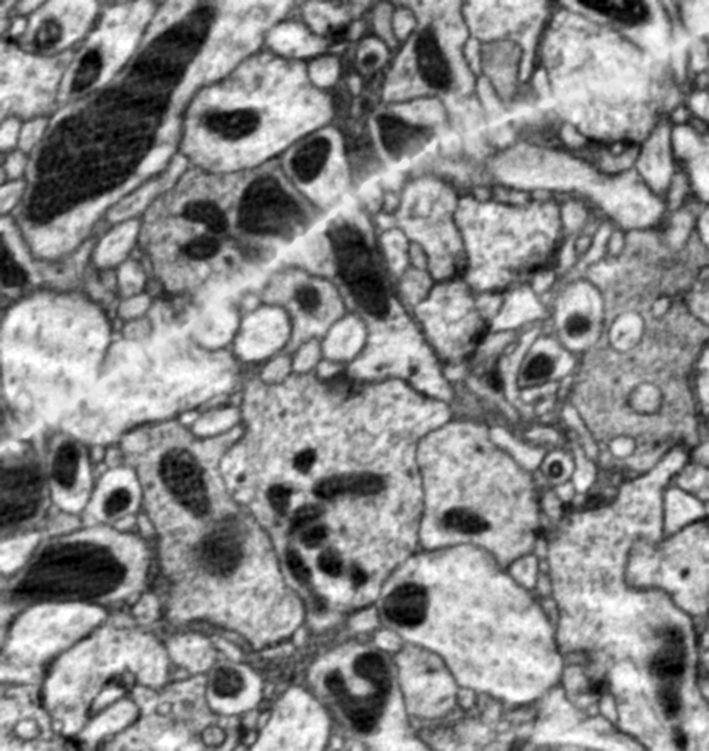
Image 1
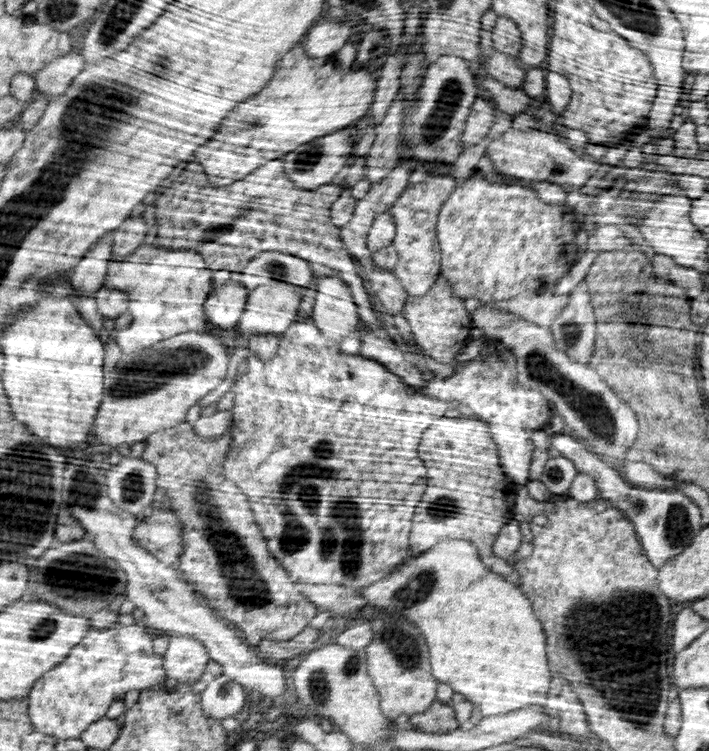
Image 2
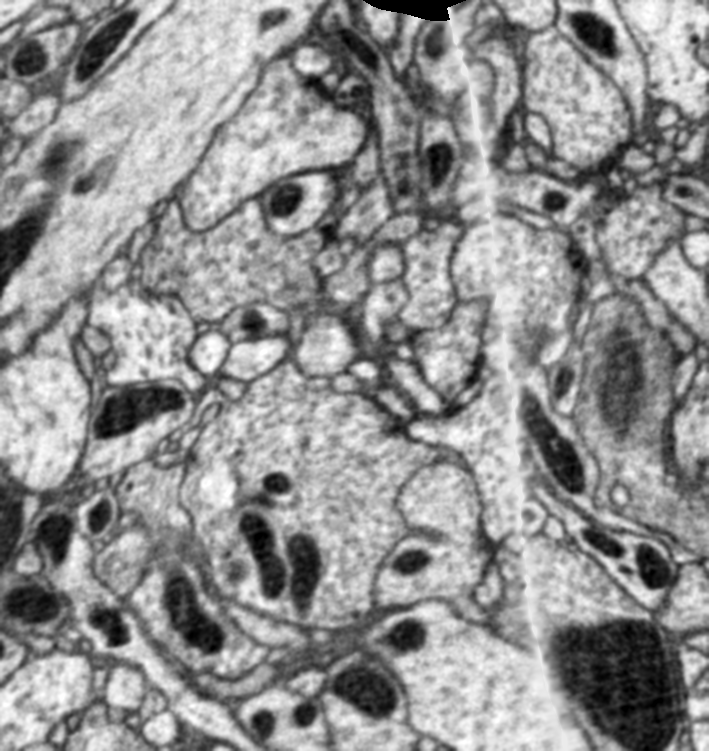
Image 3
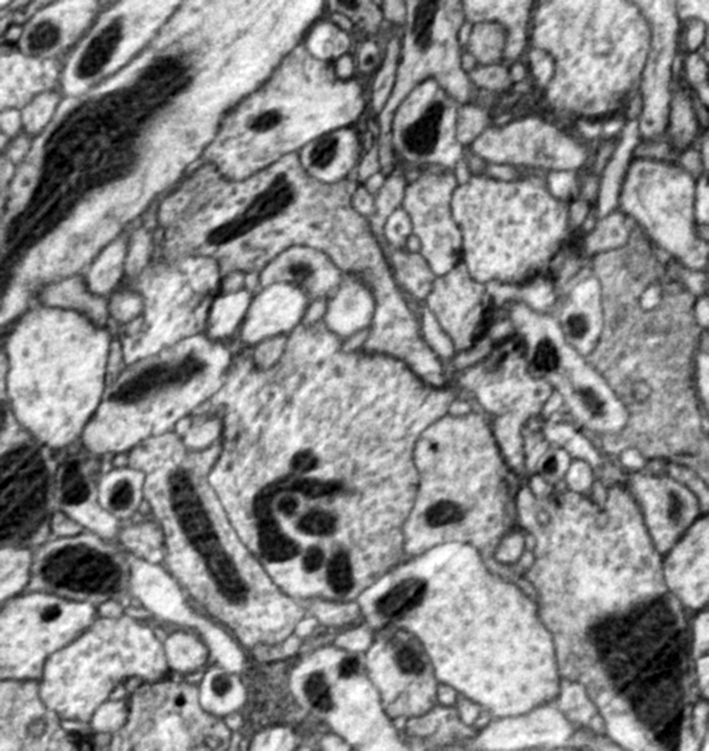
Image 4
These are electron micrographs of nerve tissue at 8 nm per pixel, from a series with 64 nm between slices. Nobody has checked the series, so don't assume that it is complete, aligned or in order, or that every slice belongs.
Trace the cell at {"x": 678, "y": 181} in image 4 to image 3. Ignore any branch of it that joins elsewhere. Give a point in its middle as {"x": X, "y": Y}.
{"x": 676, "y": 282}

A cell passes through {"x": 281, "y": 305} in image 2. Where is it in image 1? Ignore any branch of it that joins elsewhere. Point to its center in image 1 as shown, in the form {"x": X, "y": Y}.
{"x": 261, "y": 334}

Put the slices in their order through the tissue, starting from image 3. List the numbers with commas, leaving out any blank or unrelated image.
3, 2, 4, 1

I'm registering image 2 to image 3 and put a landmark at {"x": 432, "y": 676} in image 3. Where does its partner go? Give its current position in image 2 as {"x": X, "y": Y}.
{"x": 449, "y": 622}

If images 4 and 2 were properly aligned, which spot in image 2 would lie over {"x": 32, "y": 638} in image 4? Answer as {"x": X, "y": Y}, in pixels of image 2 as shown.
{"x": 26, "y": 658}

